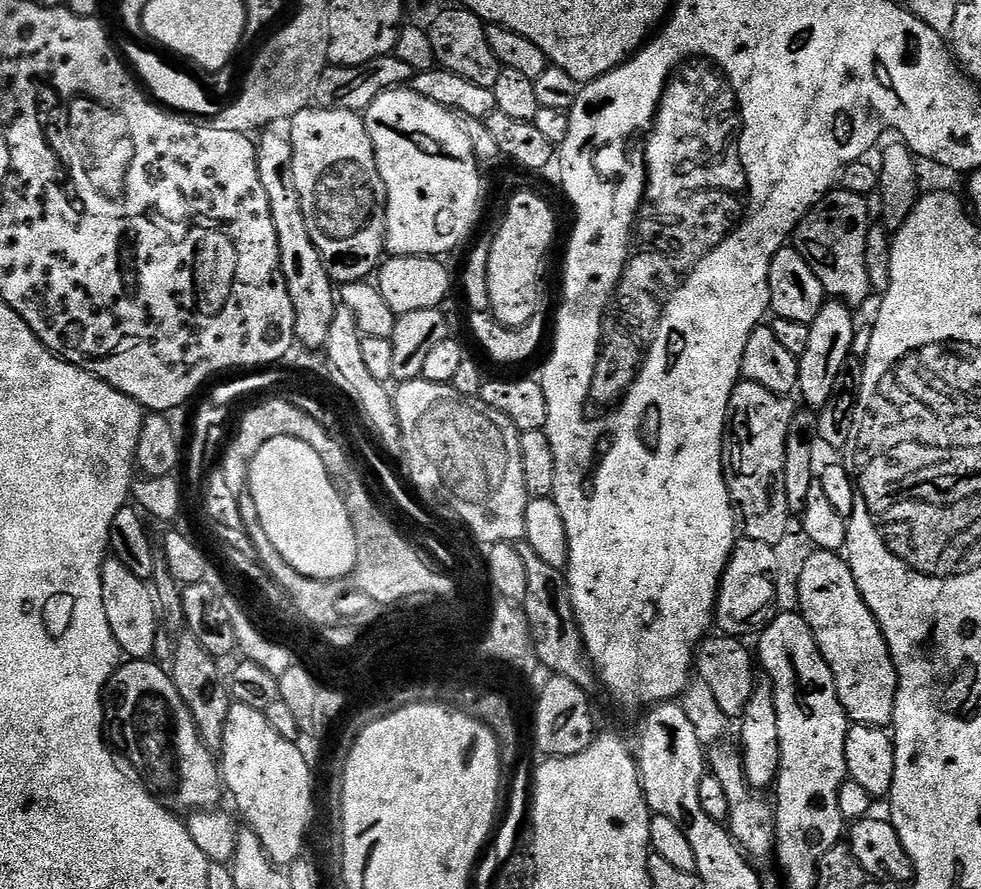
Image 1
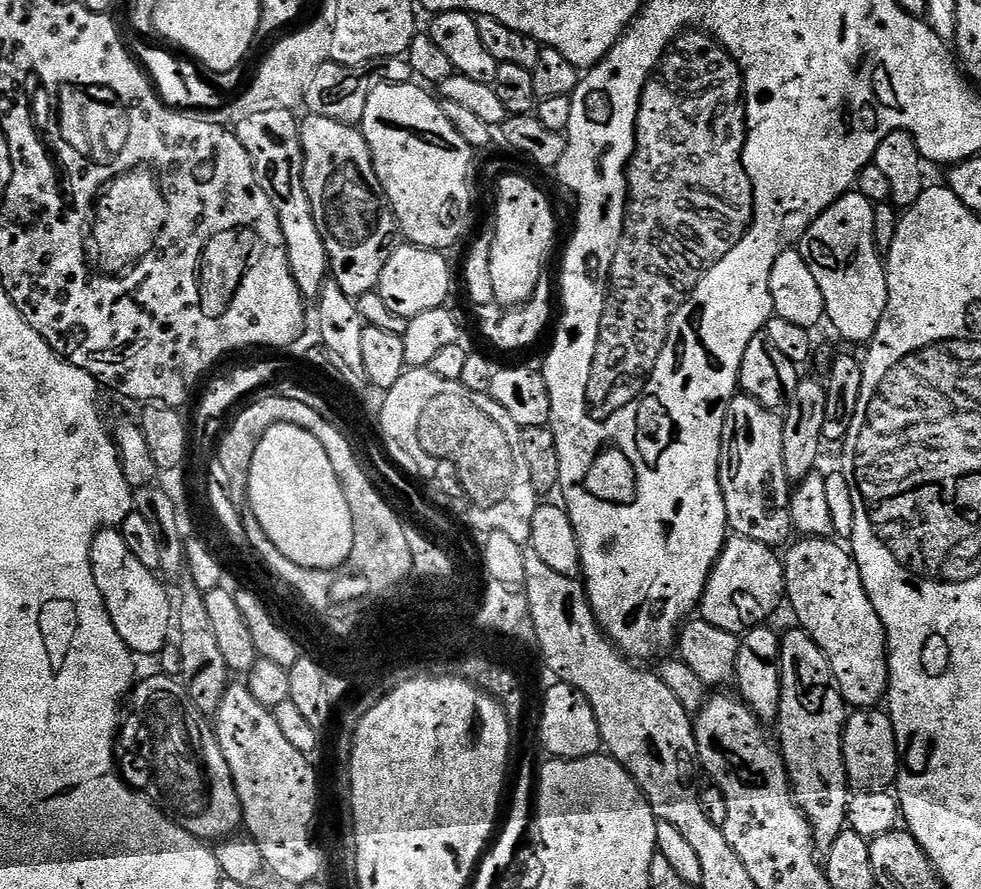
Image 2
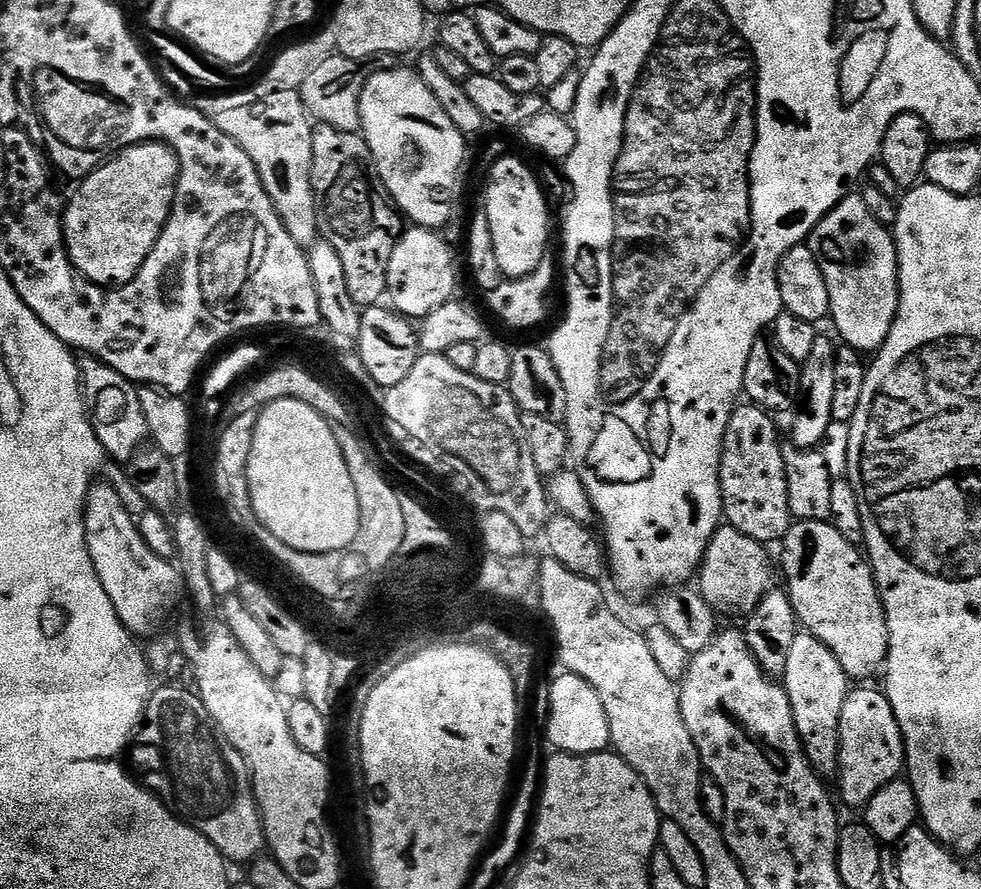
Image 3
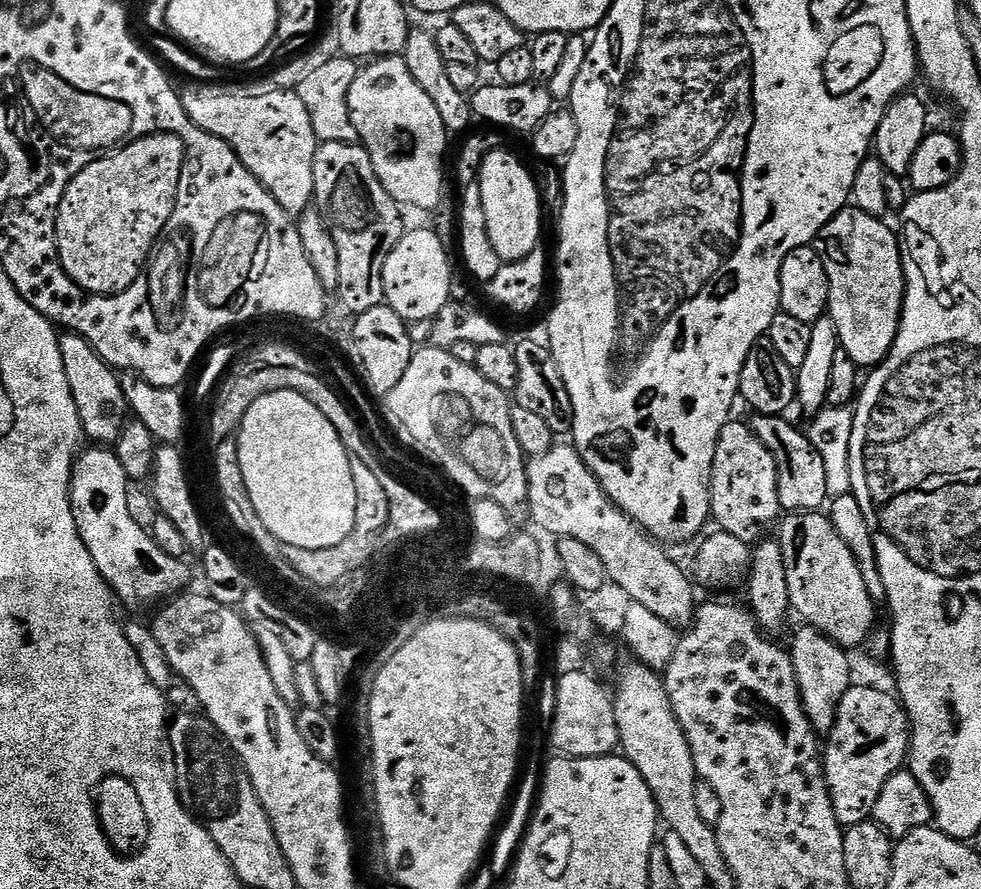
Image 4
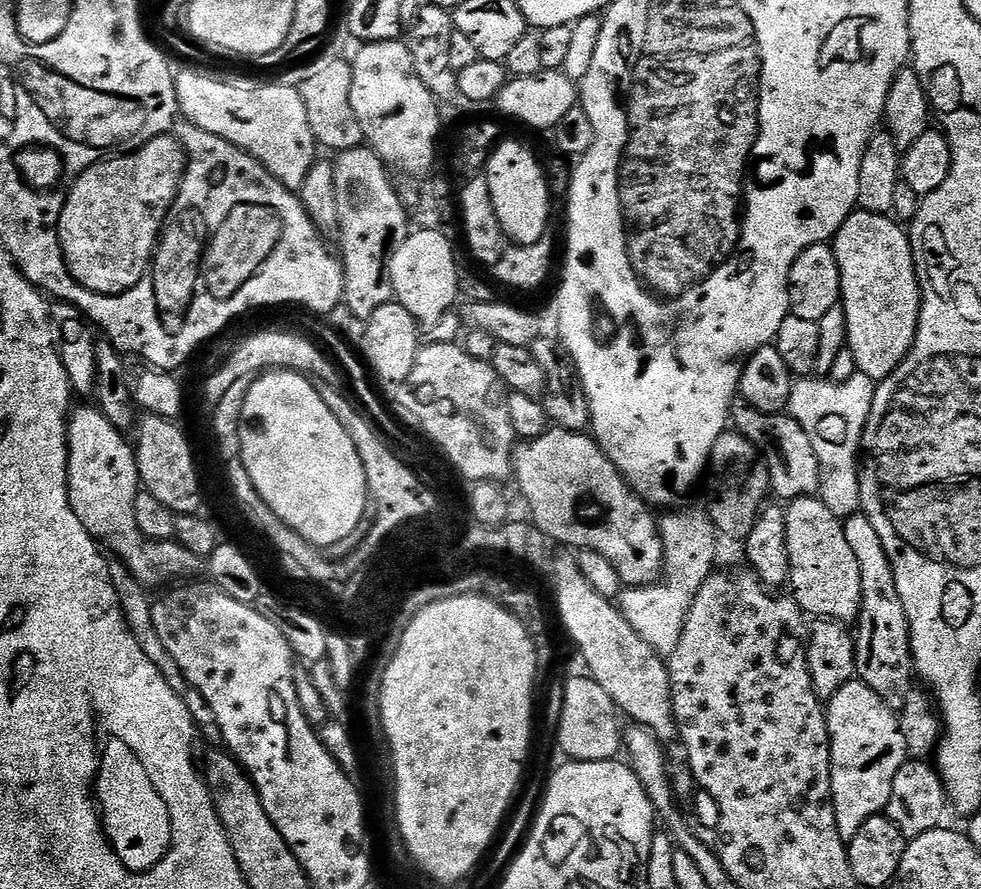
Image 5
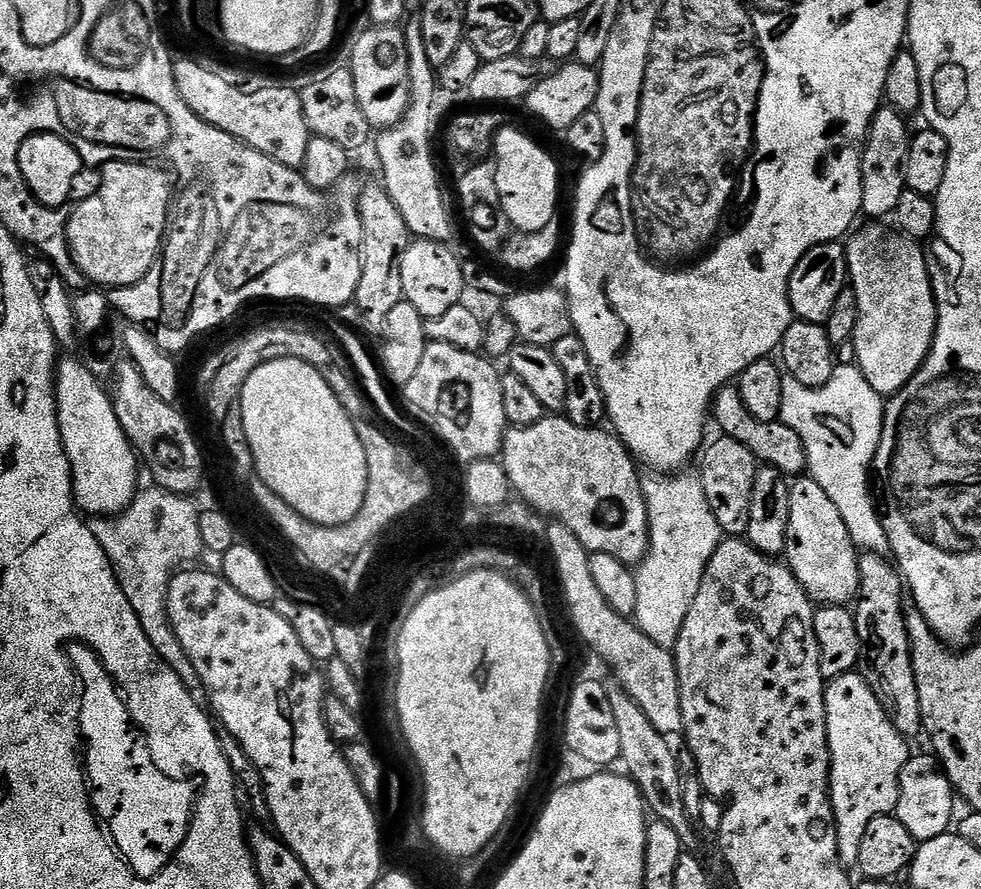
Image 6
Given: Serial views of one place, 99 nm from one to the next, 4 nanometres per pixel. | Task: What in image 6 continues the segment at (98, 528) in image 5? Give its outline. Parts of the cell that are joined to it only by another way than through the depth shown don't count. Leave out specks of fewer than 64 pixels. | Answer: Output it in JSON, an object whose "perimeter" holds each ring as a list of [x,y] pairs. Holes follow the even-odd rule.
{"perimeter":[[[80,358],[59,361],[56,369],[56,413],[62,446],[72,467],[72,495],[77,509],[89,517],[117,516],[136,496],[135,448],[126,438],[105,385],[96,380]]]}

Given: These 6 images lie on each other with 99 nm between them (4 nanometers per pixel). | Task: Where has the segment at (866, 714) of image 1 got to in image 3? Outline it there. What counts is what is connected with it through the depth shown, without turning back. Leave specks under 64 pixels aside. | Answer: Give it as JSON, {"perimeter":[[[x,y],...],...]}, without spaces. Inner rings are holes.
{"perimeter":[[[797,520],[785,534],[784,576],[788,579],[786,591],[797,621],[803,631],[809,632],[818,642],[822,642],[838,658],[842,670],[856,682],[864,682],[867,676],[879,673],[888,659],[888,627],[884,604],[880,601],[880,591],[872,576],[870,565],[857,545],[846,542],[832,523],[826,520]]]}

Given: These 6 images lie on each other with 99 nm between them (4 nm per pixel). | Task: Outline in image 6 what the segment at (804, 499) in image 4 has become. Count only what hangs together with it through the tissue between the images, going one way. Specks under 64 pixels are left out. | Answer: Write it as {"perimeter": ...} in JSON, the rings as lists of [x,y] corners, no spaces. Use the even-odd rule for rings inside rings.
{"perimeter":[[[735,383],[726,384],[716,390],[716,395],[712,398],[710,416],[713,421],[716,419],[716,424],[720,427],[719,431],[723,435],[742,442],[742,446],[746,446],[746,450],[750,450],[756,455],[757,461],[769,468],[776,468],[786,478],[799,477],[807,469],[808,459],[806,450],[802,446],[802,438],[798,438],[791,423],[785,422],[783,419],[770,422],[756,420],[754,414],[750,414],[750,410],[746,410],[740,397],[740,389]]]}

